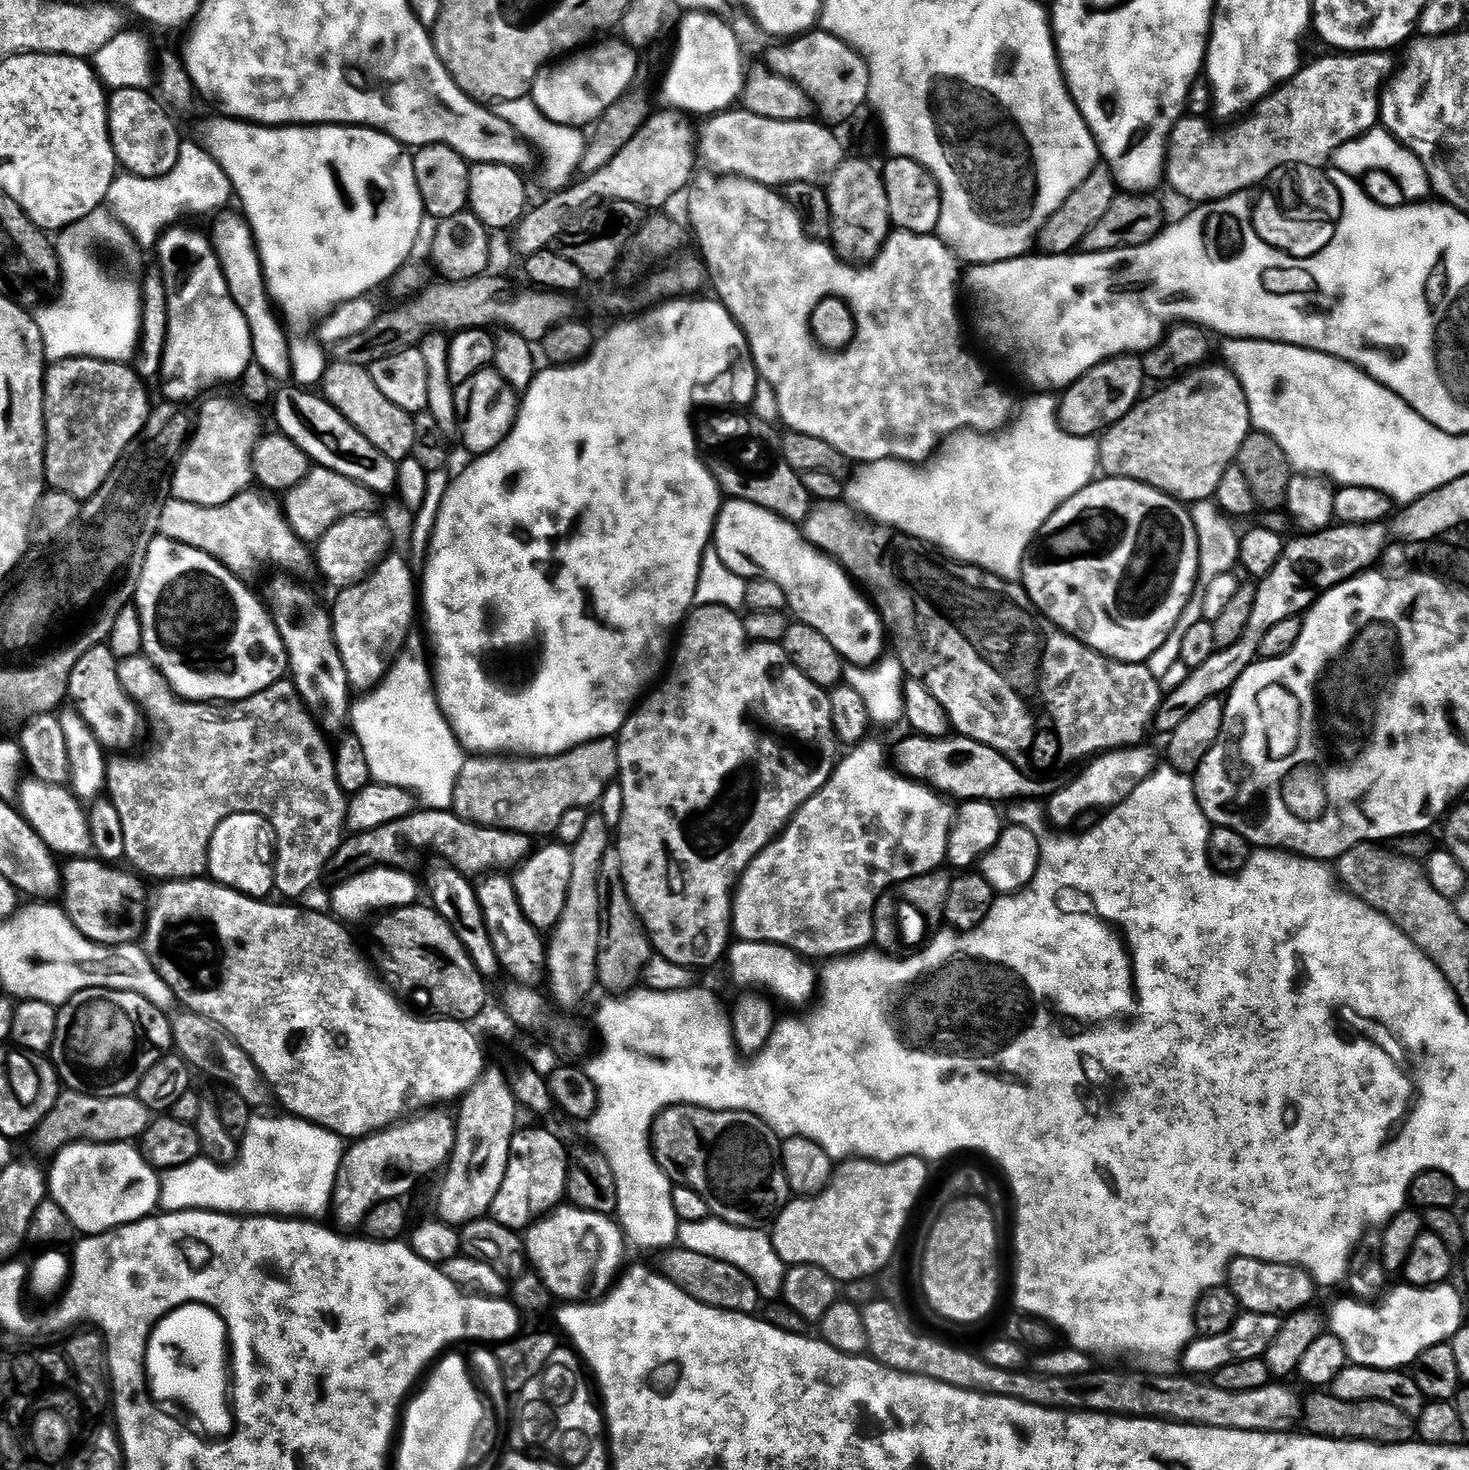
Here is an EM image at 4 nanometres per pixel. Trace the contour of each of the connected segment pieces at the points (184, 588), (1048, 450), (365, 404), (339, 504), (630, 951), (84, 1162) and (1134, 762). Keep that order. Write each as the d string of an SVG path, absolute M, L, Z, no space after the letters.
M157 534L154 542L150 542L150 550L146 554L144 569L140 575L140 581L136 587L134 605L141 620L143 655L154 662L156 669L166 678L168 685L182 697L183 700L198 700L201 702L231 702L234 700L245 700L270 686L274 686L279 680L289 675L287 648L283 644L282 634L272 613L266 607L265 601L260 600L243 584L241 577L231 572L222 562L210 558L202 550L194 550L194 546L186 546L174 542L170 538Z
M1032 394L1028 401L1024 404L1024 409L1019 409L1018 415L1009 423L1006 430L1001 431L999 435L981 434L978 432L953 432L941 443L935 458L927 465L928 472L920 472L919 467L911 464L904 464L900 460L873 460L870 464L860 464L855 469L854 475L843 485L843 499L861 517L871 518L877 525L887 526L895 530L902 536L909 537L921 545L929 546L933 544L937 548L937 553L943 554L949 561L957 564L973 564L975 568L981 568L984 572L994 574L1000 580L1016 582L1020 580L1020 571L1024 565L1024 556L1028 553L1029 546L1032 545L1036 535L1042 530L1042 526L1046 522L1046 518L1050 518L1050 514L1054 514L1054 510L1058 510L1058 506L1062 506L1062 502L1066 502L1070 498L1074 498L1074 494L1078 494L1078 490L1082 490L1086 485L1097 479L1098 469L1100 468L1100 449L1097 441L1091 436L1075 436L1070 434L1060 425L1060 406L1057 397L1052 394Z
M329 363L324 371L322 396L332 403L335 410L338 410L371 445L376 446L382 454L386 454L387 458L401 462L411 457L414 450L413 413L402 410L402 406L394 406L394 402L390 402L390 398L382 394L369 369Z
M316 466L306 474L304 480L298 482L283 497L282 512L287 524L299 540L318 542L326 534L326 530L342 522L342 518L371 513L372 499L374 499L374 493L366 485L343 477L334 470Z
M608 847L598 870L598 906L600 907L600 937L598 938L598 958L596 959L596 980L612 994L624 994L635 989L641 983L644 967L654 955L652 943L643 922L638 918L630 898L626 894L626 886L622 882L622 862L618 850Z
M133 1143L71 1144L55 1153L52 1172L47 1173L50 1198L68 1208L66 1218L77 1233L97 1236L100 1232L143 1220L153 1215L160 1202L159 1171Z
M1137 746L1135 748L1119 748L1109 750L1097 755L1091 761L1092 764L1081 776L1076 776L1068 785L1057 787L1052 793L1046 804L1047 819L1053 820L1057 824L1057 829L1064 830L1067 824L1072 824L1083 812L1092 812L1095 808L1100 810L1111 810L1117 808L1138 786L1145 780L1150 773L1156 771L1158 761L1156 752L1149 746Z

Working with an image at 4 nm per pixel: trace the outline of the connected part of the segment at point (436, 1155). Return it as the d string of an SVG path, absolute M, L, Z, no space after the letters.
M444 1110L409 1115L389 1128L359 1137L347 1145L332 1196L332 1212L341 1229L359 1229L371 1208L387 1200L407 1197L407 1192L414 1191L419 1180L436 1171L439 1173L447 1165L456 1146L456 1120L453 1113L451 1116L440 1111Z

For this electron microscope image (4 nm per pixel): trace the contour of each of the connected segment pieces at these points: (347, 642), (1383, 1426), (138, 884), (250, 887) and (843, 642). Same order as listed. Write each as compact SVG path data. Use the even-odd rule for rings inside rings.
M389 554L368 573L364 579L357 582L357 584L351 584L348 588L341 588L335 594L336 596L336 605L331 605L330 613L333 624L333 636L336 639L338 646L338 653L342 656L342 663L346 666L346 674L349 676L349 682L353 689L358 690L371 690L376 687L377 684L383 680L384 675L388 673L389 668L392 667L392 663L396 661L396 657L404 651L409 636L413 635L414 628L412 628L412 622L415 620L416 616L418 618L418 580L414 577L414 569L407 559L404 560L400 556L395 556L395 554Z
M1316 1390L1312 1397L1304 1400L1304 1414L1306 1417L1307 1431L1313 1436L1321 1436L1327 1440L1357 1440L1358 1442L1370 1442L1371 1444L1410 1444L1417 1439L1417 1421L1402 1410L1390 1406L1390 1402L1374 1402L1363 1400L1362 1402L1342 1402L1342 1398L1334 1398L1331 1391Z
M72 858L65 864L62 868L62 907L76 929L99 944L137 943L143 937L146 923L145 881L131 871L118 872L114 869L117 867L110 867L96 858Z
M230 814L218 830L214 830L214 838L210 842L208 855L207 875L218 884L224 884L244 896L252 896L256 900L271 897L271 892L277 891L276 887L276 835L274 826L264 816L258 814Z
M725 499L721 503L720 513L716 515L714 550L722 558L722 562L726 562L726 566L730 566L730 570L734 570L734 574L738 574L743 580L766 579L778 582L778 586L782 586L788 599L791 615L796 615L793 617L799 623L814 626L814 630L818 630L818 634L823 634L830 642L830 646L834 646L834 650L838 650L840 657L849 665L875 665L884 648L886 650L884 624L872 601L857 587L841 564L815 548L797 525L781 519L762 506L754 506L754 502L749 500L731 499Z

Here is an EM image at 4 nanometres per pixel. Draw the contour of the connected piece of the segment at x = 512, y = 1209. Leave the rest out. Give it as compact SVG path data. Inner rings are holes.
M521 1127L510 1142L510 1162L506 1166L506 1178L494 1197L491 1219L502 1226L527 1230L542 1216L561 1207L568 1191L568 1165L570 1152L552 1132L544 1128Z

